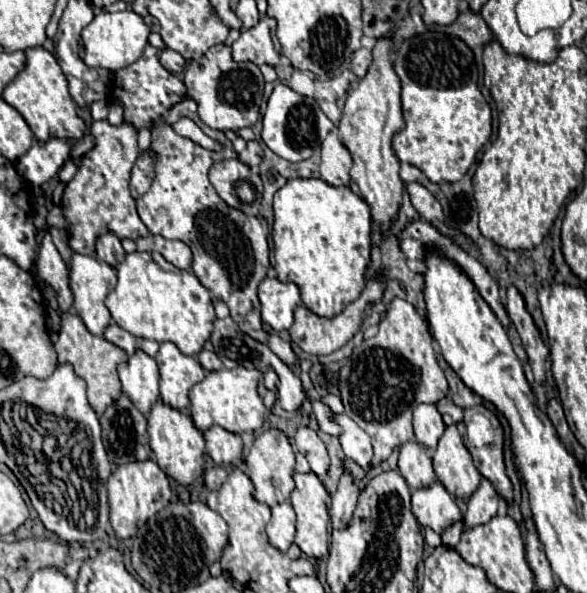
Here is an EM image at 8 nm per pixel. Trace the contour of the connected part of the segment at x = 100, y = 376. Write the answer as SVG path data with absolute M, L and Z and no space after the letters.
M74 312L62 314L62 330L60 330L60 338L54 346L56 346L56 352L58 352L58 364L72 364L74 366L74 372L82 380L86 380L86 384L88 384L90 406L94 408L94 412L98 416L104 414L104 410L110 404L114 404L122 394L122 386L120 386L116 368L118 368L118 364L128 360L126 352L116 348L114 344L110 344L102 336L90 334L88 328L84 326L84 322L80 320L80 316L76 316Z

